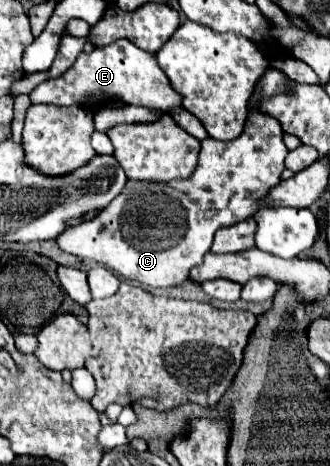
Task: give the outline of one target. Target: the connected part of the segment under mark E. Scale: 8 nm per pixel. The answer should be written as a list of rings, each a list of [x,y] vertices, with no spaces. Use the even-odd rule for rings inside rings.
[[[127,39],[119,43],[111,43],[107,47],[97,47],[89,55],[81,53],[71,71],[65,71],[59,79],[51,79],[51,83],[41,83],[35,91],[31,91],[31,103],[53,103],[53,105],[79,105],[87,107],[87,99],[95,97],[99,105],[109,103],[111,99],[119,97],[127,105],[143,105],[159,111],[169,111],[181,105],[177,91],[169,85],[167,75],[157,65],[155,55],[139,51]]]

